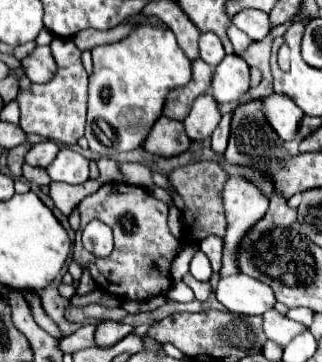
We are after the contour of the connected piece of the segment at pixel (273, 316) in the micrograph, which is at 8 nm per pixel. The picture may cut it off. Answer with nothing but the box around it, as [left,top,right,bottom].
[263,310,303,346]

